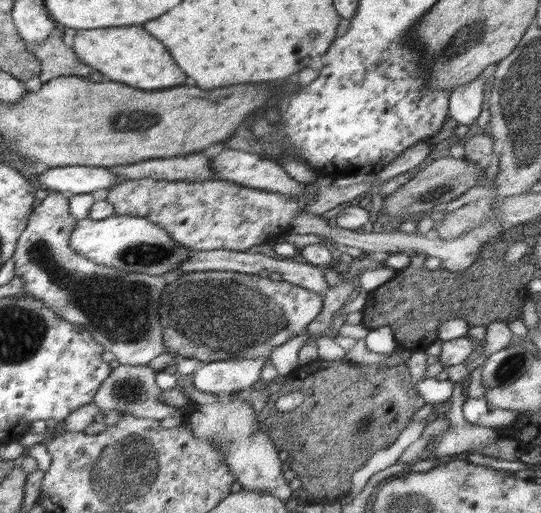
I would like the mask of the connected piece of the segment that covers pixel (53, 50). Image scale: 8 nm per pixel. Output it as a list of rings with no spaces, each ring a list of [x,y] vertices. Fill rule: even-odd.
[[[56,30],[45,41],[33,45],[34,54],[43,63],[39,80],[45,83],[59,77],[88,78],[93,68],[83,62],[75,50],[67,48],[61,36],[55,36],[55,34],[61,34],[61,32]]]

